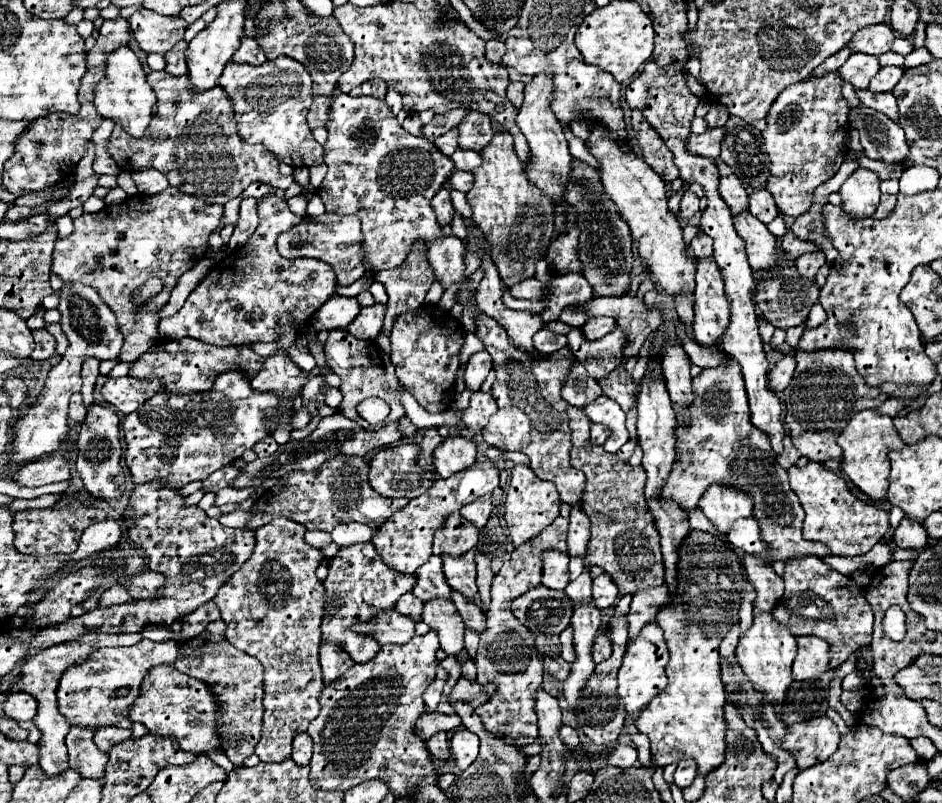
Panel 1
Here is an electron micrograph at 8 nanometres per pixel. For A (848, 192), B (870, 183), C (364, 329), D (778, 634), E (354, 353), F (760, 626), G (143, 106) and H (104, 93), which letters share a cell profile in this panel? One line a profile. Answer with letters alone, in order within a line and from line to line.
A B
C
D F
E
G H

